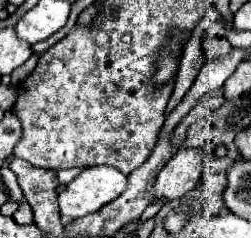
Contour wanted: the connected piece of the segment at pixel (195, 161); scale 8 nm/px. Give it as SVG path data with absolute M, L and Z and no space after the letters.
M178 148L178 152L160 170L154 184L154 198L174 200L190 192L202 174L202 150Z

